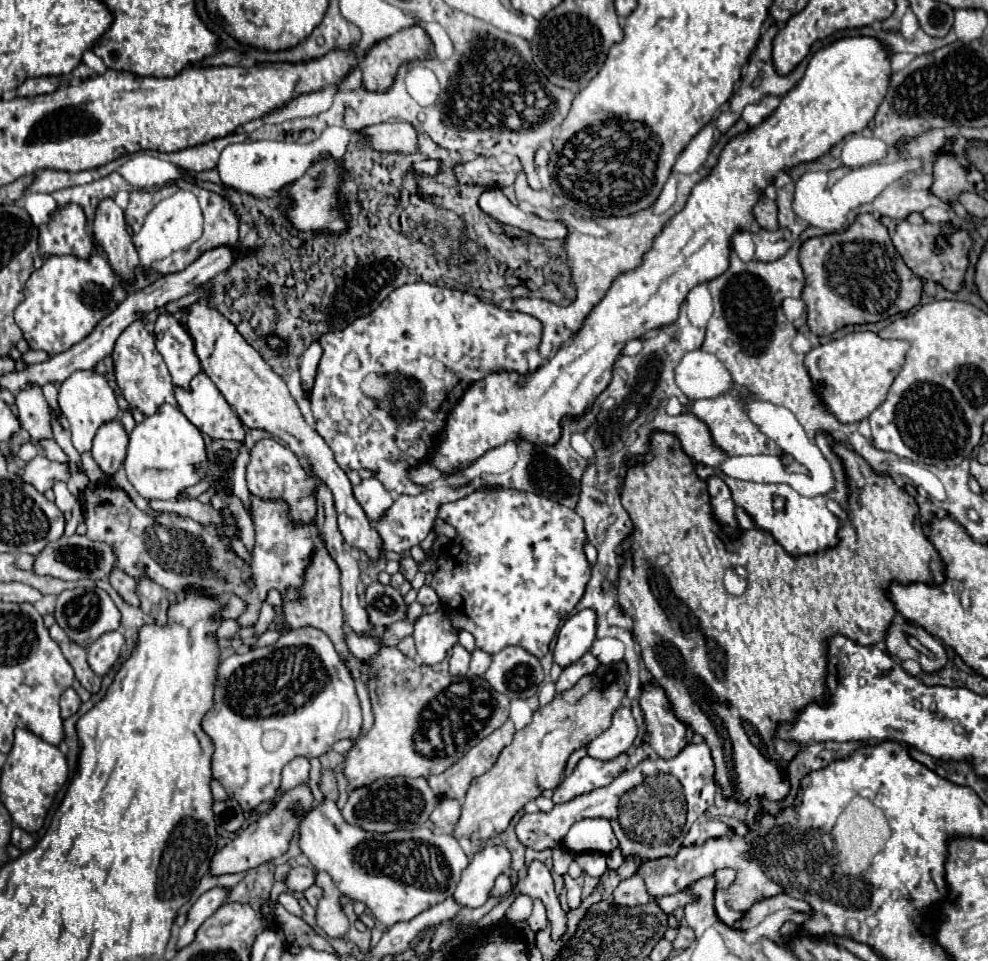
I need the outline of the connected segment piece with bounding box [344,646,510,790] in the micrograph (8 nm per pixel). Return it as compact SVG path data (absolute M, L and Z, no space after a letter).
M382 648L380 654L370 662L372 676L376 676L376 700L372 700L372 712L376 716L374 726L368 734L354 740L354 748L344 760L344 774L348 778L348 788L366 786L376 778L410 776L428 778L430 774L440 774L456 760L460 760L472 746L492 734L508 720L510 698L492 690L488 682L480 676L450 676L442 674L426 664L418 666L412 658L404 656L398 648Z

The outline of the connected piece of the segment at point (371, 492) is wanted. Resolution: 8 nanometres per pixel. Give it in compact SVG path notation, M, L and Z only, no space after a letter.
M368 478L362 484L358 484L354 488L354 496L360 502L360 506L364 508L370 522L382 520L386 510L394 504L390 492L382 486L378 478Z

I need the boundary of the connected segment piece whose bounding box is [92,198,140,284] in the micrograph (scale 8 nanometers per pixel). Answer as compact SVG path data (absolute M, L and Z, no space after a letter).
M106 198L100 202L96 210L92 236L96 248L108 258L114 274L120 276L124 282L132 284L134 274L140 268L140 258L126 230L124 212L114 204L114 200Z

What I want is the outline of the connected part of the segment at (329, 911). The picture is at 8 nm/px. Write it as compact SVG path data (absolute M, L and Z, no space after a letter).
M316 872L316 886L324 890L324 896L318 902L316 908L316 924L330 936L330 938L340 938L348 932L350 922L342 910L340 904L340 892L334 886L332 878L324 872Z

